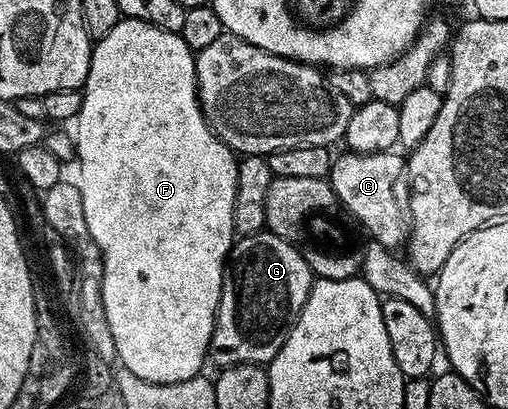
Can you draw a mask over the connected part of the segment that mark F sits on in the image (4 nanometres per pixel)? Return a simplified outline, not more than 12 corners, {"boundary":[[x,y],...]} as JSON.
{"boundary":[[120,17],[73,130],[118,365],[208,361],[237,155]]}

